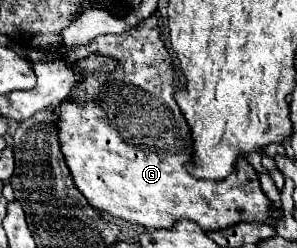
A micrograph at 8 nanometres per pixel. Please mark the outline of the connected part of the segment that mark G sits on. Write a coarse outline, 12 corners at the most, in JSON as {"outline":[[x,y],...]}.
{"outline":[[155,16],[63,60],[117,58],[63,102],[93,208],[145,228],[267,222],[255,168],[191,176]]}

